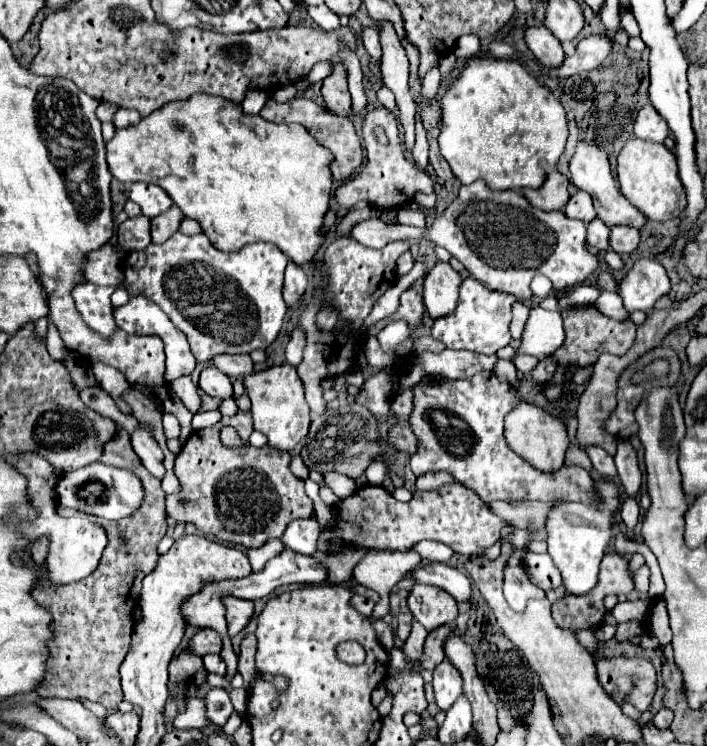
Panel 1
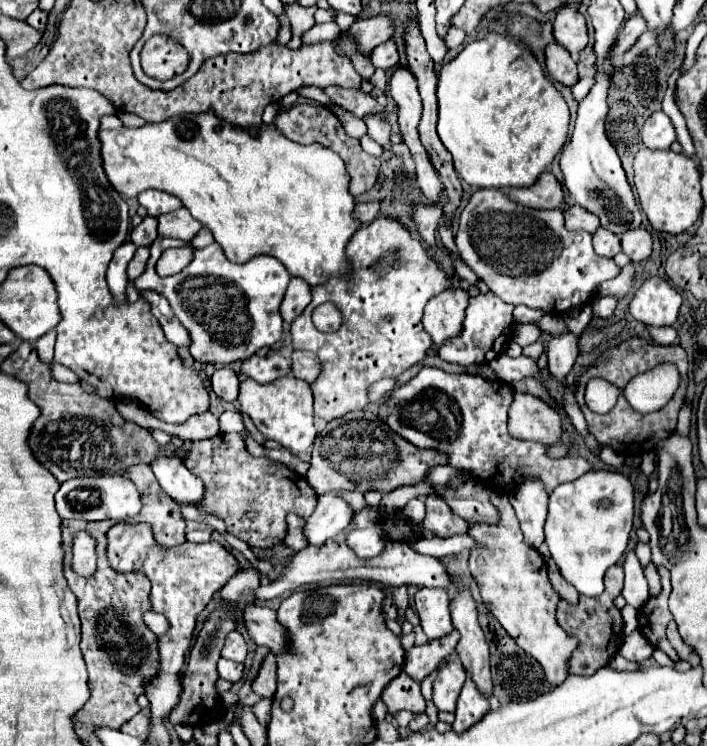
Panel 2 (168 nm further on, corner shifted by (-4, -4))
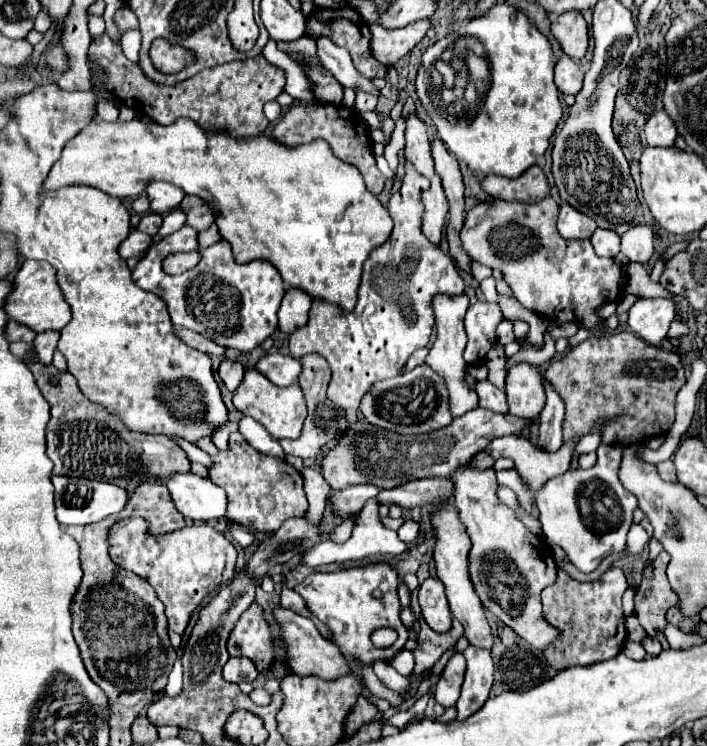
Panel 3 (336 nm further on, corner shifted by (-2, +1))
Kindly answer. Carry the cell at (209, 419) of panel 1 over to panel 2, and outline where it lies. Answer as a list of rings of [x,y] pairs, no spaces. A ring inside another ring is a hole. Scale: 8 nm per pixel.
[[[236,410],[224,412],[224,414],[220,416],[220,430],[222,430],[222,432],[236,432],[236,434],[240,434],[242,438],[246,438],[246,434],[248,434],[242,416],[240,416]]]

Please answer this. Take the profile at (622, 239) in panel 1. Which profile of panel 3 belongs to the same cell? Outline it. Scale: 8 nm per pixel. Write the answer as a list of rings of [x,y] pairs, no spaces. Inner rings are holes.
[[[636,225],[622,235],[622,253],[630,261],[646,263],[654,253],[654,233],[648,225]]]

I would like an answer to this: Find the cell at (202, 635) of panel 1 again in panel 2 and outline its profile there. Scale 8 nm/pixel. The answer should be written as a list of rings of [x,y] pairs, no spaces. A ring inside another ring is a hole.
[[[230,632],[226,636],[226,644],[224,644],[222,656],[228,658],[228,660],[234,660],[234,662],[244,662],[246,660],[246,654],[248,654],[248,644],[246,644],[244,634]]]

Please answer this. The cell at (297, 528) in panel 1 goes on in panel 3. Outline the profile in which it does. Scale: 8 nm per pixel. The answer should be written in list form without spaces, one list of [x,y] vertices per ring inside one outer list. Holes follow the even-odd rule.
[[[352,485],[352,487],[346,487],[342,491],[328,495],[326,501],[328,501],[334,517],[348,519],[348,515],[358,513],[364,507],[364,503],[378,493],[380,493],[380,489],[374,485]]]

